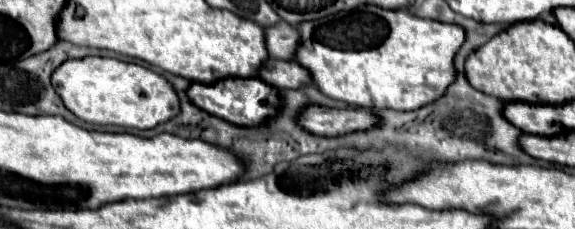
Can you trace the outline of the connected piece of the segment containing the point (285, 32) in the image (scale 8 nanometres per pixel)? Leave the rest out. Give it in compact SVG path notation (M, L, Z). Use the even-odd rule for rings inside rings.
M278 22L264 30L266 34L266 50L270 58L278 60L292 60L294 52L298 50L298 30L288 22ZM286 56L286 58L280 58Z

